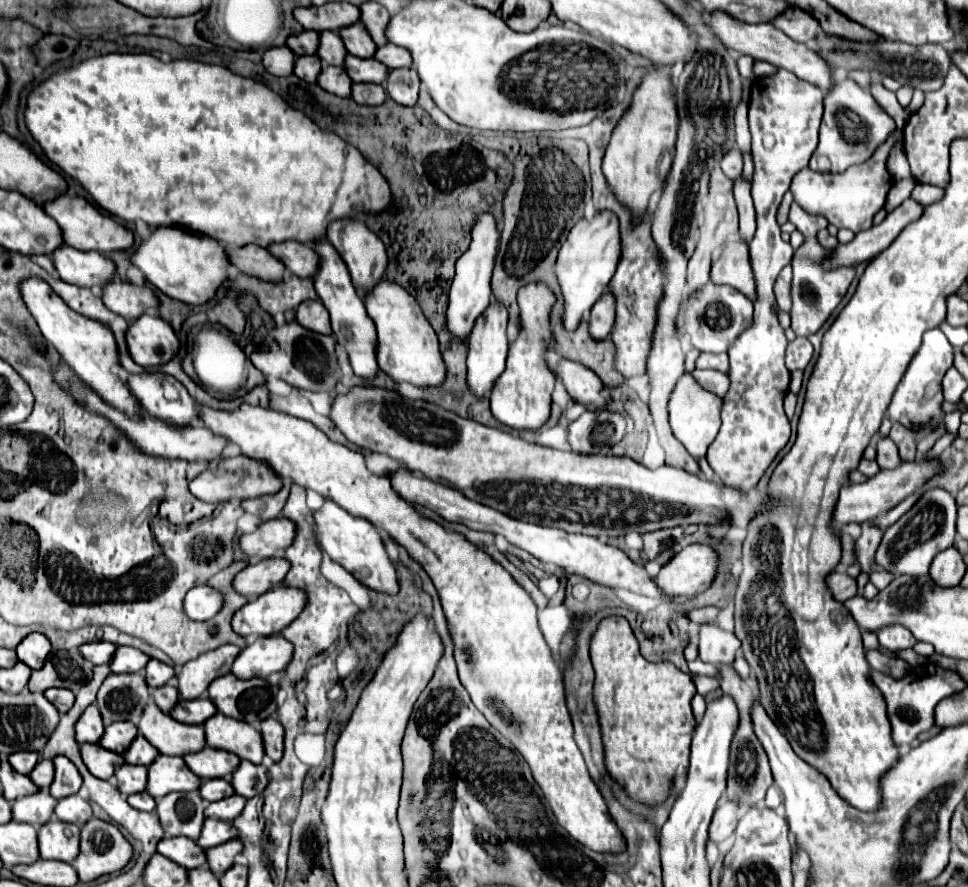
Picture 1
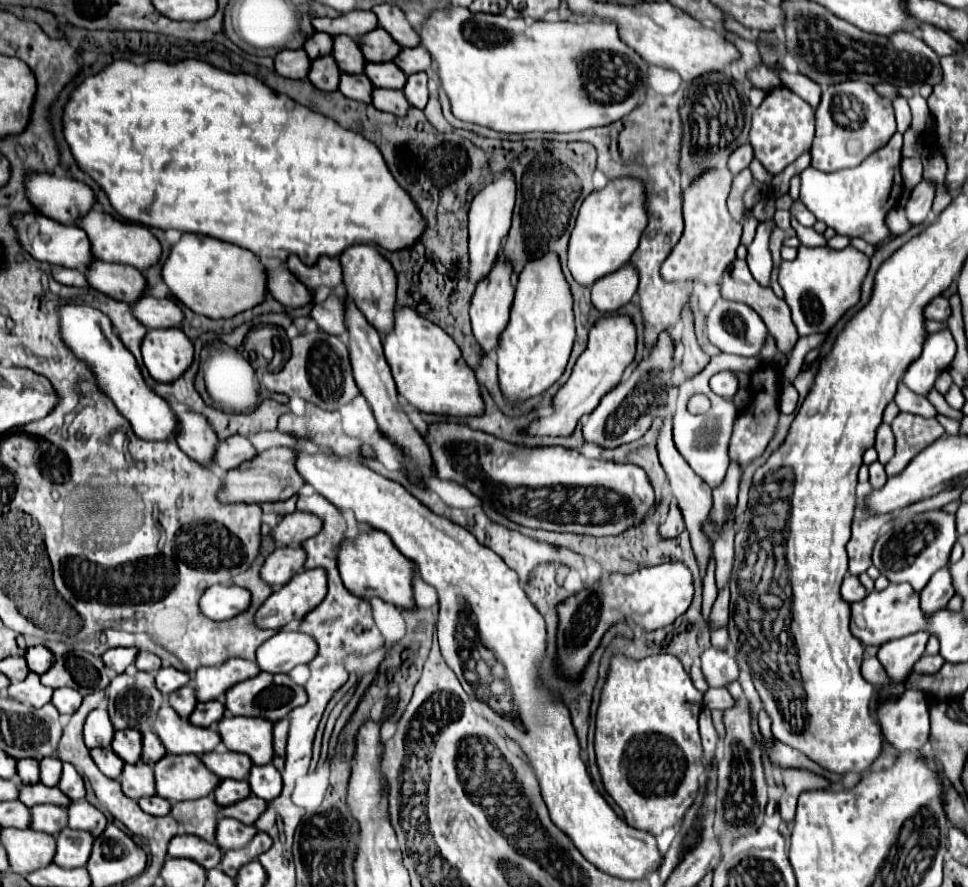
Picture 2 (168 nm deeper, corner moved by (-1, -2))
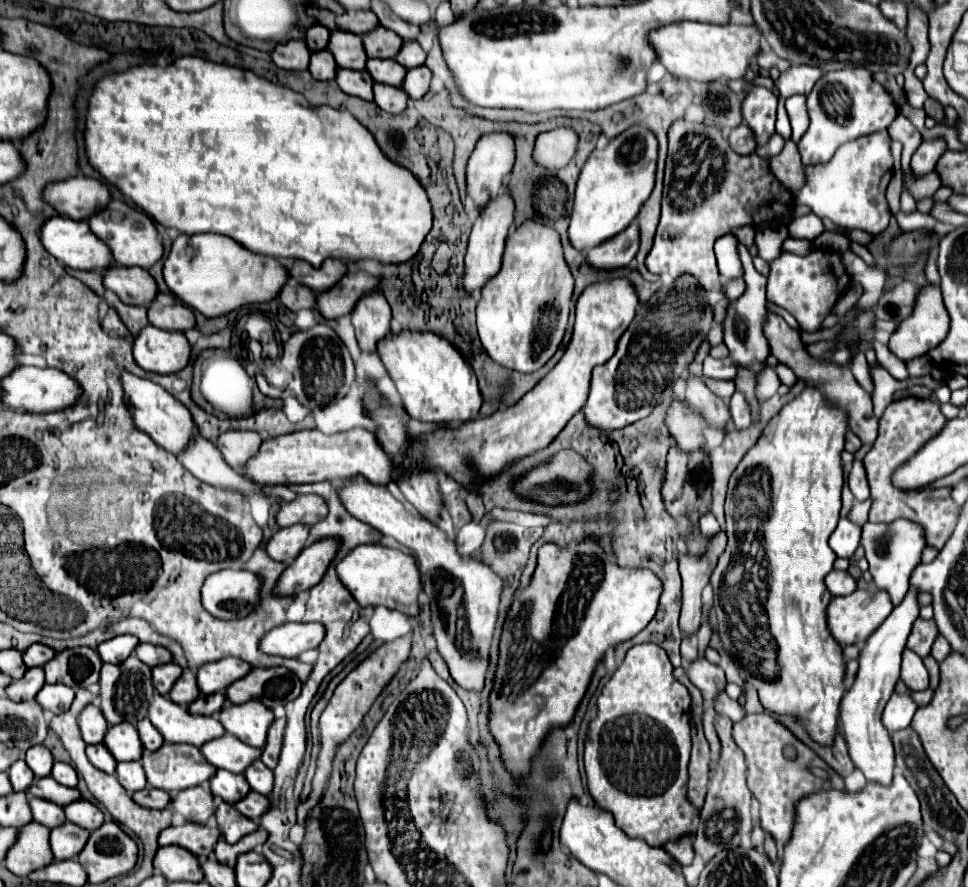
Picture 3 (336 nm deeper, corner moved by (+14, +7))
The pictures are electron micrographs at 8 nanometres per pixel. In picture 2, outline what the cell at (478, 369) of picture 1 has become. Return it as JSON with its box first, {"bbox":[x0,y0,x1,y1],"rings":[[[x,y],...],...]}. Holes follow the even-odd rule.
{"bbox":[471,260,513,354],"rings":[[[497,260],[489,278],[485,278],[483,282],[479,282],[479,286],[475,288],[473,300],[471,300],[471,328],[473,328],[473,336],[477,340],[477,344],[481,346],[481,350],[485,354],[495,352],[501,340],[501,332],[507,328],[509,324],[509,310],[513,304],[513,286],[511,286],[511,266],[507,266],[507,262]]]}

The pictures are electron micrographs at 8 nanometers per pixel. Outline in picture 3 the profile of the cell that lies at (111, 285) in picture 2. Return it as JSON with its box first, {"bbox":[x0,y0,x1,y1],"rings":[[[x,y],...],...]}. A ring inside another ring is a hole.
{"bbox":[104,267,158,305],"rings":[[[110,267],[104,273],[106,289],[112,289],[126,305],[150,305],[158,295],[154,277],[140,267]]]}

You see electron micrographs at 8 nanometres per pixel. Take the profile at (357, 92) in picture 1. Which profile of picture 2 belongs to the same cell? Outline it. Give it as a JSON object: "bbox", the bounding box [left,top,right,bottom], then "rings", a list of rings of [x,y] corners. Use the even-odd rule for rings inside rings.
{"bbox":[373,88,409,116],"rings":[[[375,88],[373,90],[373,106],[377,110],[383,112],[391,112],[395,116],[403,116],[409,108],[409,102],[405,100],[401,90],[383,90],[383,88]]]}

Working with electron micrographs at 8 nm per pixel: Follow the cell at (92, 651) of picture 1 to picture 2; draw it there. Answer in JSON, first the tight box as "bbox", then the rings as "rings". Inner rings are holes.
{"bbox":[101,648,137,674],"rings":[[[111,648],[101,658],[103,658],[103,662],[105,662],[107,668],[115,670],[117,674],[123,674],[133,664],[135,654],[137,652],[133,648]]]}

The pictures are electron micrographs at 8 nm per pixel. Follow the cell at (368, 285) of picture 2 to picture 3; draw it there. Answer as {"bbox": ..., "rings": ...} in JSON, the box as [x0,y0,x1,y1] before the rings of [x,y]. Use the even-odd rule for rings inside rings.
{"bbox":[350,291,392,353],"rings":[[[372,291],[358,301],[350,315],[360,351],[376,353],[376,345],[390,335],[392,321],[390,305],[384,295],[380,291]]]}

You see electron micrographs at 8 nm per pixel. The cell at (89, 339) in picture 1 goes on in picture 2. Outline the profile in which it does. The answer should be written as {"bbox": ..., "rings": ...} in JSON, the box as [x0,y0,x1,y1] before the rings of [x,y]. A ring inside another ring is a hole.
{"bbox":[59,304,175,440],"rings":[[[61,304],[59,332],[65,348],[91,370],[97,388],[109,396],[109,400],[115,404],[119,414],[129,420],[133,432],[139,438],[165,440],[171,436],[171,430],[175,430],[175,418],[171,418],[169,404],[147,388],[133,354],[123,346],[111,326],[111,320],[103,312],[85,304]]]}

